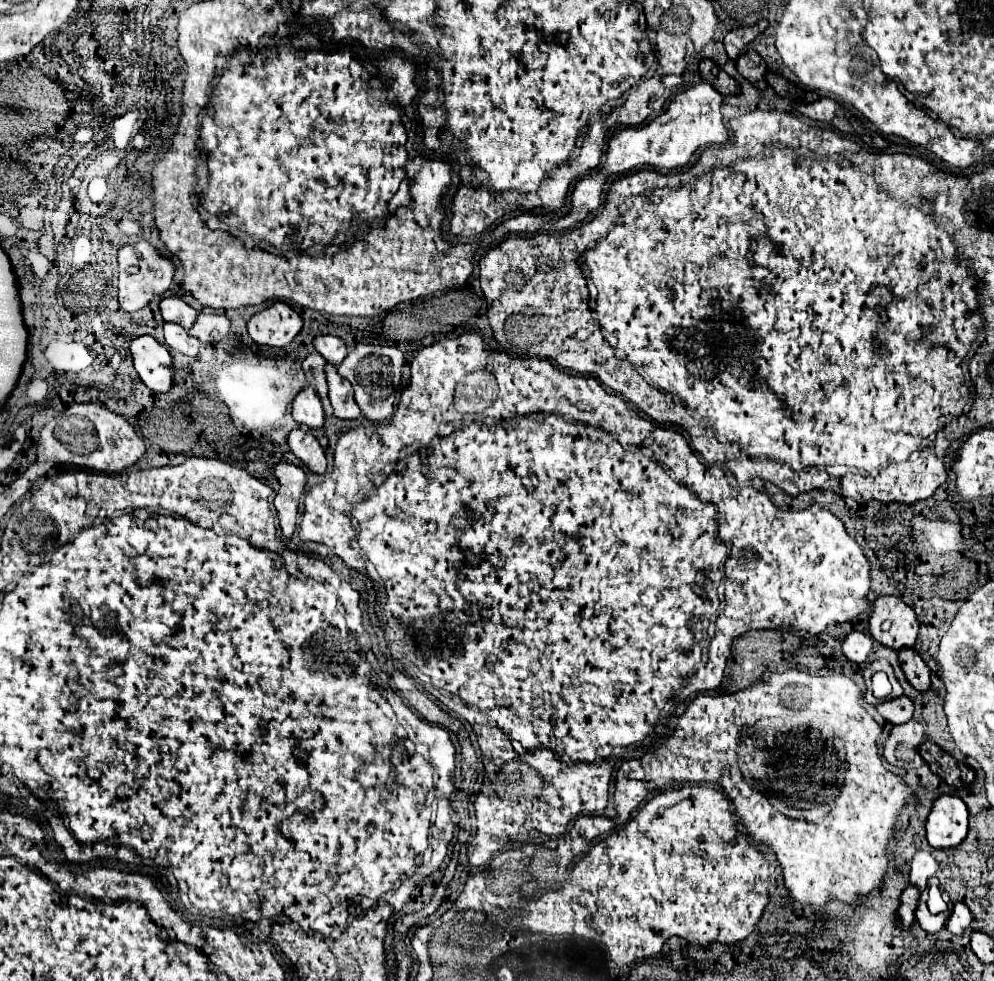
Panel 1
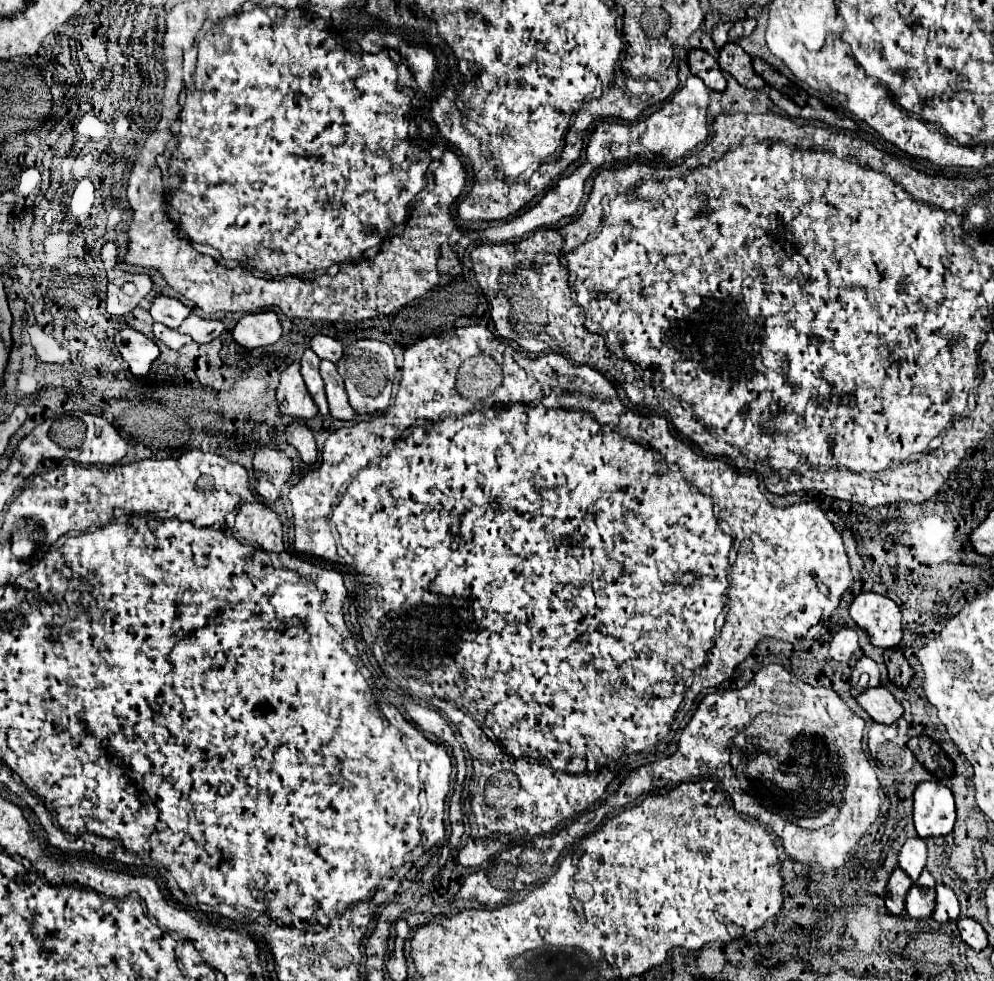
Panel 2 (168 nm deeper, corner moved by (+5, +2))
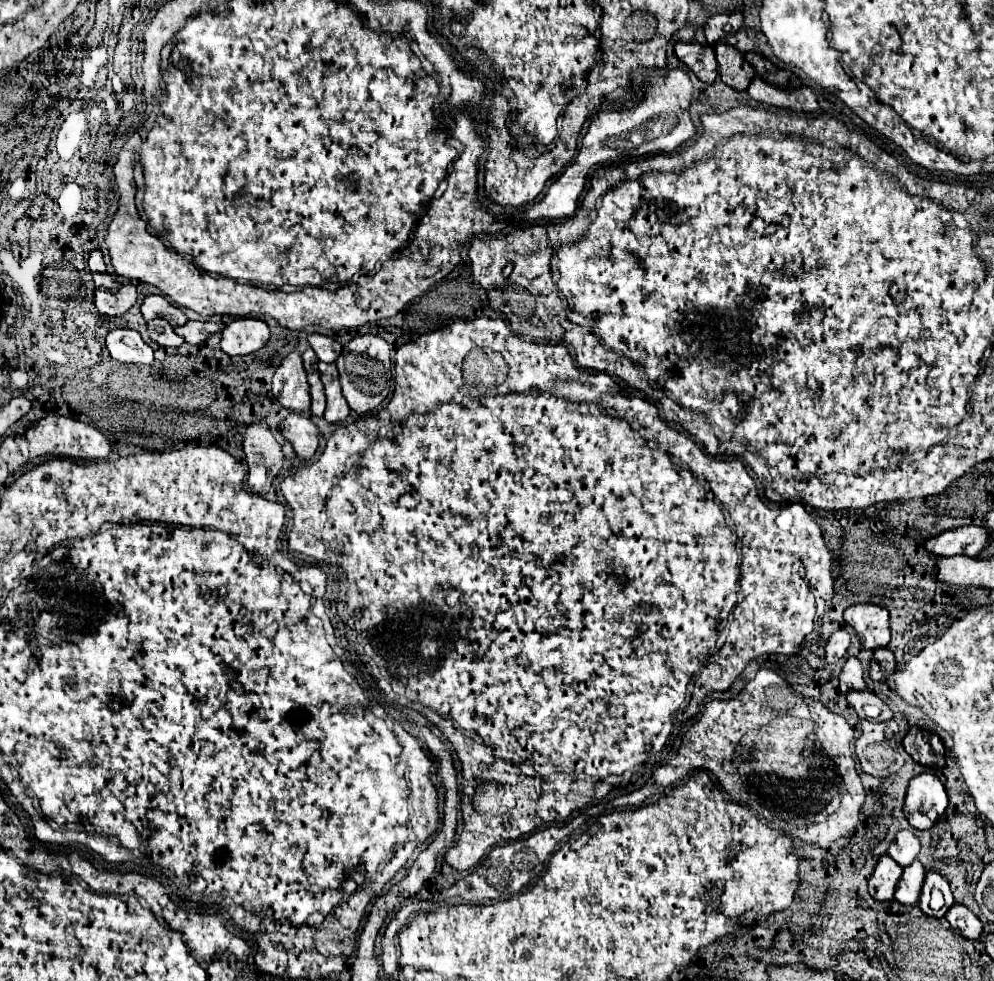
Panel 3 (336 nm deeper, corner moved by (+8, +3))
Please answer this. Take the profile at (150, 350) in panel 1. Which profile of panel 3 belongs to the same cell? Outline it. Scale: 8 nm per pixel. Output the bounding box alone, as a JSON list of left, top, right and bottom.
[106,330,154,364]

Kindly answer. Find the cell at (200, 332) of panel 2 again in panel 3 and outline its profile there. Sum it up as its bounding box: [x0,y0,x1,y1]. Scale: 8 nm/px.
[176,320,220,344]

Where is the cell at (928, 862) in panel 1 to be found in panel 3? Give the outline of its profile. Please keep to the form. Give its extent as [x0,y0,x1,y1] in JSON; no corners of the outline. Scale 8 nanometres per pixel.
[888,830,920,866]

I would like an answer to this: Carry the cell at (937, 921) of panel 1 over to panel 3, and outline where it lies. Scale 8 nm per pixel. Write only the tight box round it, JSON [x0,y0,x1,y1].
[894,860,926,906]

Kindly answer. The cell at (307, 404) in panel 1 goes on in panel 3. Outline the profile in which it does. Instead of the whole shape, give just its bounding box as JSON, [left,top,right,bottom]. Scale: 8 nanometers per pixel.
[272,352,310,414]

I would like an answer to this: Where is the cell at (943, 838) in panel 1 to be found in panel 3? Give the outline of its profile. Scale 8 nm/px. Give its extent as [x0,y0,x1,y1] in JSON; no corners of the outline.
[904,772,948,830]

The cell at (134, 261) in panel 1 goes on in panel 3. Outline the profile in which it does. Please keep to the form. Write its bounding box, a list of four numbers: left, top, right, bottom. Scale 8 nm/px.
[88,250,138,316]

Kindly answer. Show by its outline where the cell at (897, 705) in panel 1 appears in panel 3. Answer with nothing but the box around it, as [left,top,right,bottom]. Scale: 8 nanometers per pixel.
[846,690,892,720]

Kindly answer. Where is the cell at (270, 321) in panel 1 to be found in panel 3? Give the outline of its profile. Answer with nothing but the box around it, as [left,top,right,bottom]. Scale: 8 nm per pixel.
[220,318,270,356]

